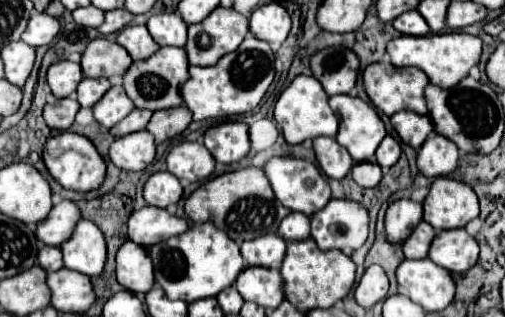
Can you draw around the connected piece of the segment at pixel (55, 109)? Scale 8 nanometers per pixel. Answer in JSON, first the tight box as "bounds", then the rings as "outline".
{"bounds":[44,98,80,130],"outline":[[[62,98],[44,106],[44,120],[54,130],[68,130],[74,124],[74,116],[80,104],[74,98]]]}

